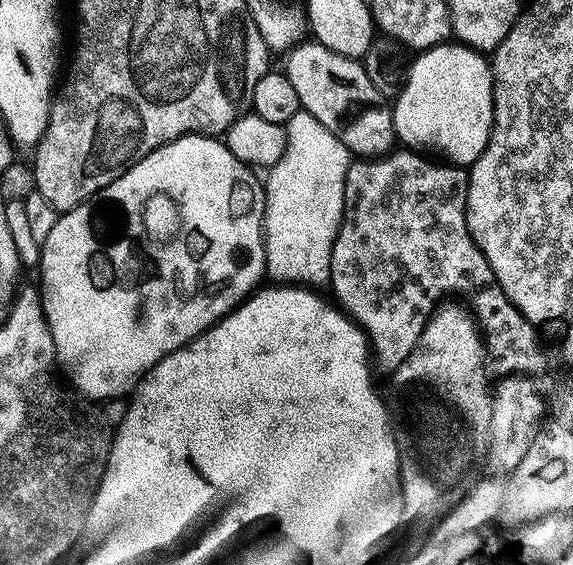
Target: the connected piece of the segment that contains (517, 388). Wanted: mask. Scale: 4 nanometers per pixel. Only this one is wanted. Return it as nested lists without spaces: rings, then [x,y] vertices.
[[[507,378],[493,396],[491,405],[490,446],[487,448],[485,468],[492,477],[501,478],[522,467],[529,446],[539,433],[545,419],[545,396],[535,389],[536,381],[531,378]]]

